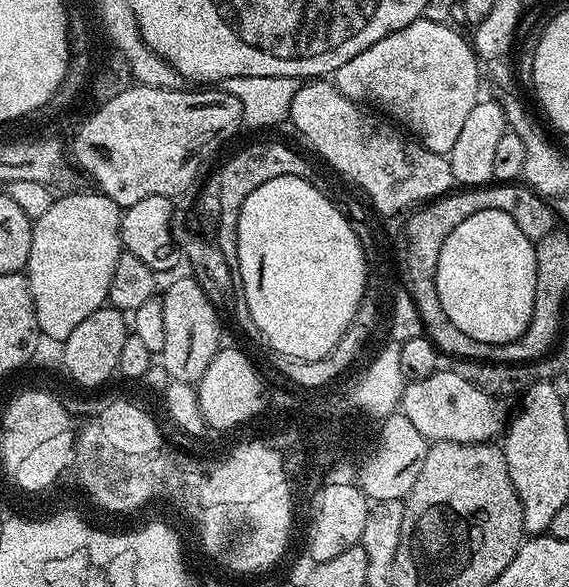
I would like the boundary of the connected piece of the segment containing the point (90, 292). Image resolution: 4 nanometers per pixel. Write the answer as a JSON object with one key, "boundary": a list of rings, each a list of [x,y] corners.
{"boundary":[[[96,190],[73,192],[70,196],[58,195],[51,210],[43,214],[33,225],[31,254],[27,265],[27,279],[31,298],[35,306],[37,325],[41,327],[42,337],[49,336],[57,342],[63,342],[90,314],[106,307],[111,286],[111,274],[115,274],[115,262],[119,262],[123,251],[121,243],[122,209],[111,198],[102,196]]]}

